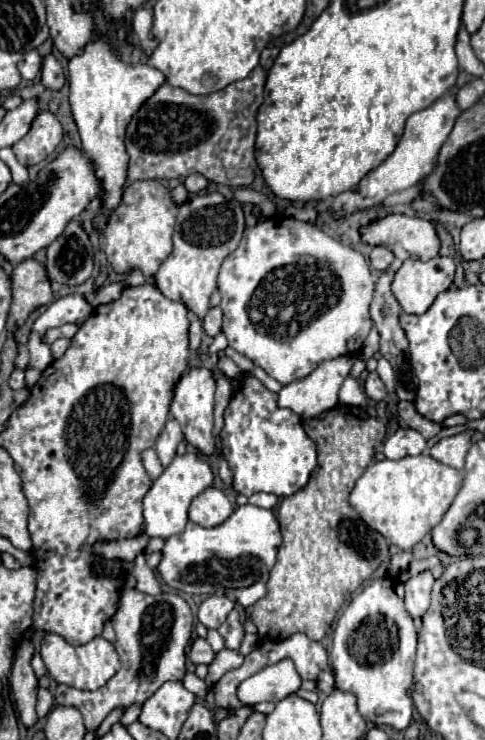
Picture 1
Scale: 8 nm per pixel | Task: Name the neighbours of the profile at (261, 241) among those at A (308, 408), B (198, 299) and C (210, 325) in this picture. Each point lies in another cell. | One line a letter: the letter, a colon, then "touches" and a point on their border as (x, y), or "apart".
A: touches (318, 365)
B: touches (228, 255)
C: touches (221, 317)

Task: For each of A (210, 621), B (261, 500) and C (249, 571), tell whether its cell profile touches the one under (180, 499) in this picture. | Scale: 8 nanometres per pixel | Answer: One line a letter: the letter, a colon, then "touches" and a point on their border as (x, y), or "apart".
A: apart
B: apart
C: touches (178, 533)

